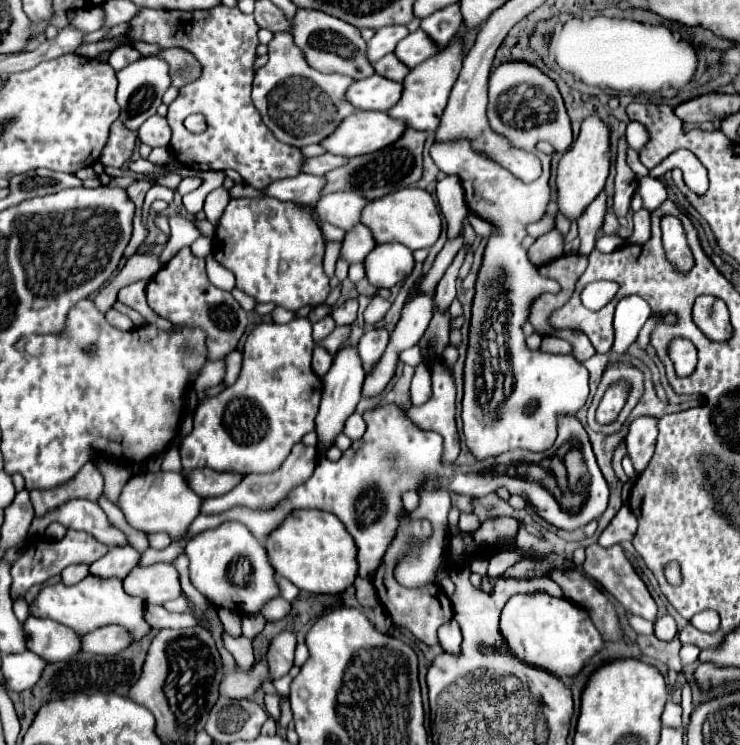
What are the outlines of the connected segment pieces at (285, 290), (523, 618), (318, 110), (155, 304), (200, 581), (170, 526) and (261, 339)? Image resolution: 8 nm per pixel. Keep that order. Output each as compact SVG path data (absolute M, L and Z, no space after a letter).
M231 199L213 237L213 257L233 271L237 277L237 287L251 295L257 303L275 303L289 311L297 311L301 307L319 307L331 293L329 277L323 271L323 253L325 245L321 239L321 231L311 215L299 209L295 203L283 203L267 199L271 209L259 211L251 205L251 199Z
M543 593L513 595L501 611L501 633L515 655L527 663L537 663L537 667L559 677L577 675L585 661L605 645L587 609L571 603L569 599L557 599Z
M275 33L275 39L269 43L269 63L255 73L253 103L263 117L263 123L281 143L321 143L347 115L357 111L345 99L353 81L355 79L347 75L325 75L315 71L305 63L303 53L295 47L291 35Z
M189 247L179 249L177 255L151 277L147 285L147 301L157 315L171 321L173 325L203 327L203 331L207 331L207 349L211 351L209 361L217 361L231 353L247 327L245 309L233 299L231 293L221 291L209 283L205 273L205 259L193 257Z
M223 523L217 529L201 531L187 541L185 553L191 561L191 583L203 593L215 607L225 607L239 613L257 613L265 601L277 597L277 587L273 579L273 567L267 559L267 551L247 527L241 523Z
M163 471L133 475L123 487L123 493L119 497L119 507L133 529L145 533L167 533L173 541L181 541L187 537L189 525L201 513L201 503L203 497L191 491L191 485L183 473L163 473Z
M293 319L287 325L277 323L261 323L257 325L245 341L245 357L243 369L235 385L227 387L217 397L205 399L195 411L195 423L191 435L181 441L181 461L183 469L199 469L209 467L215 471L239 471L243 475L249 473L269 473L277 469L291 447L303 439L305 433L313 431L315 415L319 411L323 383L311 369L311 353L315 341L311 339L311 323L309 319Z

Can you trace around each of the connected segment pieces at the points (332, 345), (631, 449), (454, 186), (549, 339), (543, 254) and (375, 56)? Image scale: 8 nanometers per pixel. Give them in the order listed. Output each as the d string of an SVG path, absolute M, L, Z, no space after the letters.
M345 325L345 327L337 327L325 341L321 341L321 345L331 353L335 355L339 351L339 347L347 341L347 337L351 335L351 325Z
M643 415L637 417L631 425L629 425L629 433L625 437L627 443L627 453L637 469L637 473L645 471L645 467L649 465L653 453L655 453L655 439L657 439L657 417L651 415Z
M445 177L443 181L439 181L437 183L437 201L439 201L441 213L447 221L447 239L459 237L461 223L469 213L459 179Z
M545 335L541 343L541 351L547 353L571 353L571 343L565 339L559 339L555 335Z
M556 229L537 238L528 249L529 259L540 267L563 254L564 236Z
M395 25L395 27L383 27L375 33L375 37L371 41L367 41L367 53L369 53L369 59L375 63L379 61L381 57L385 57L387 53L393 53L397 43L401 39L405 39L409 35L409 29L407 27L401 27L401 25Z

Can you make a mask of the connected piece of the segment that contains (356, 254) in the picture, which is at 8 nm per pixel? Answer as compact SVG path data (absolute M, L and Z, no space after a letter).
M359 223L351 231L347 231L347 235L343 239L343 247L341 247L341 257L349 263L363 263L375 245L377 243L375 243L369 227Z

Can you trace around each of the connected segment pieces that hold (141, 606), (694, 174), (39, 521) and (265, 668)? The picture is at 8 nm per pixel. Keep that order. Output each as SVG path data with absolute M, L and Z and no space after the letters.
M87 575L83 581L71 587L63 583L57 583L53 587L43 587L39 597L31 605L31 615L47 617L67 627L75 627L75 631L79 631L81 635L91 633L105 625L123 625L129 629L135 641L147 635L151 629L143 619L143 611L145 611L145 603L141 599L129 599L129 595L123 591L121 579L95 579L93 575Z
M679 149L679 151L671 153L669 157L665 157L657 167L651 169L651 175L655 179L659 179L667 171L675 168L681 169L685 184L695 193L703 193L709 187L707 169L703 167L703 163L699 163L699 159L691 151L685 151L685 149Z
M87 499L69 501L61 507L57 507L55 511L47 513L45 517L35 517L29 533L35 537L43 535L43 531L47 529L47 525L51 521L61 523L67 529L79 529L79 531L91 533L91 535L95 535L95 539L99 539L101 543L105 543L109 547L121 547L121 545L129 543L127 535L121 529L117 529L113 523L109 523L105 511L97 503L87 501Z
M265 657L257 659L249 671L233 671L233 673L225 675L221 681L219 693L231 695L233 699L251 697L261 687L263 681L271 681L269 665L267 665Z

